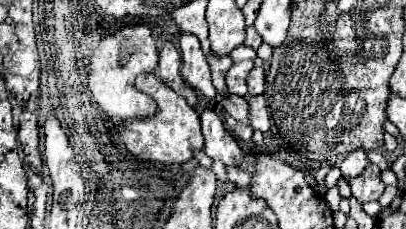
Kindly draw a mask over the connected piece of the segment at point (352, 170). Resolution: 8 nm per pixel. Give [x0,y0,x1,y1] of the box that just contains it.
[340,149,370,177]

